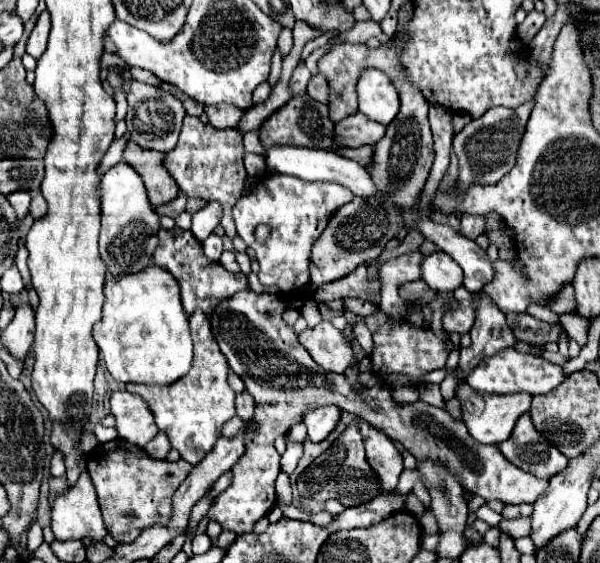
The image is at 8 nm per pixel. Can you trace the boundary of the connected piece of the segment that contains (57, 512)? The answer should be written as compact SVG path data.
M81 473L77 485L55 499L51 509L51 529L59 541L83 537L103 541L107 537L89 473Z

